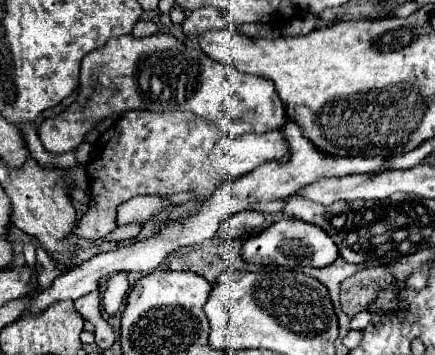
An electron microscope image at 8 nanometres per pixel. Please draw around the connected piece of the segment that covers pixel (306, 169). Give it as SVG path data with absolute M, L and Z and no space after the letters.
M287 119L285 125L281 127L281 133L289 145L289 159L285 163L281 161L267 161L259 167L255 167L251 173L247 173L245 177L225 185L221 191L215 191L209 199L207 205L201 207L201 211L193 217L183 217L177 221L169 221L167 225L161 227L161 231L157 233L157 237L147 239L145 243L137 243L133 247L123 247L123 249L115 249L109 253L101 253L95 255L93 259L81 263L75 269L69 269L67 273L63 273L61 277L57 277L57 281L53 281L51 289L43 291L39 297L35 297L33 305L29 305L29 309L25 313L39 313L43 309L47 309L51 303L55 301L63 301L63 299L79 299L81 295L91 293L93 289L97 289L99 279L105 275L113 275L119 271L153 271L163 259L167 259L167 255L171 251L175 251L177 247L183 245L197 245L203 243L207 239L211 239L219 225L231 217L233 213L245 211L249 209L253 203L257 201L273 201L273 199L283 199L287 195L293 195L295 191L303 189L305 185L321 179L321 177L343 177L343 175L353 175L353 173L385 173L391 171L389 169L389 159L391 157L367 157L367 155L355 155L355 157L341 157L341 155L333 155L333 153L323 153L321 149L317 149L301 131L299 125L295 125L295 121Z

